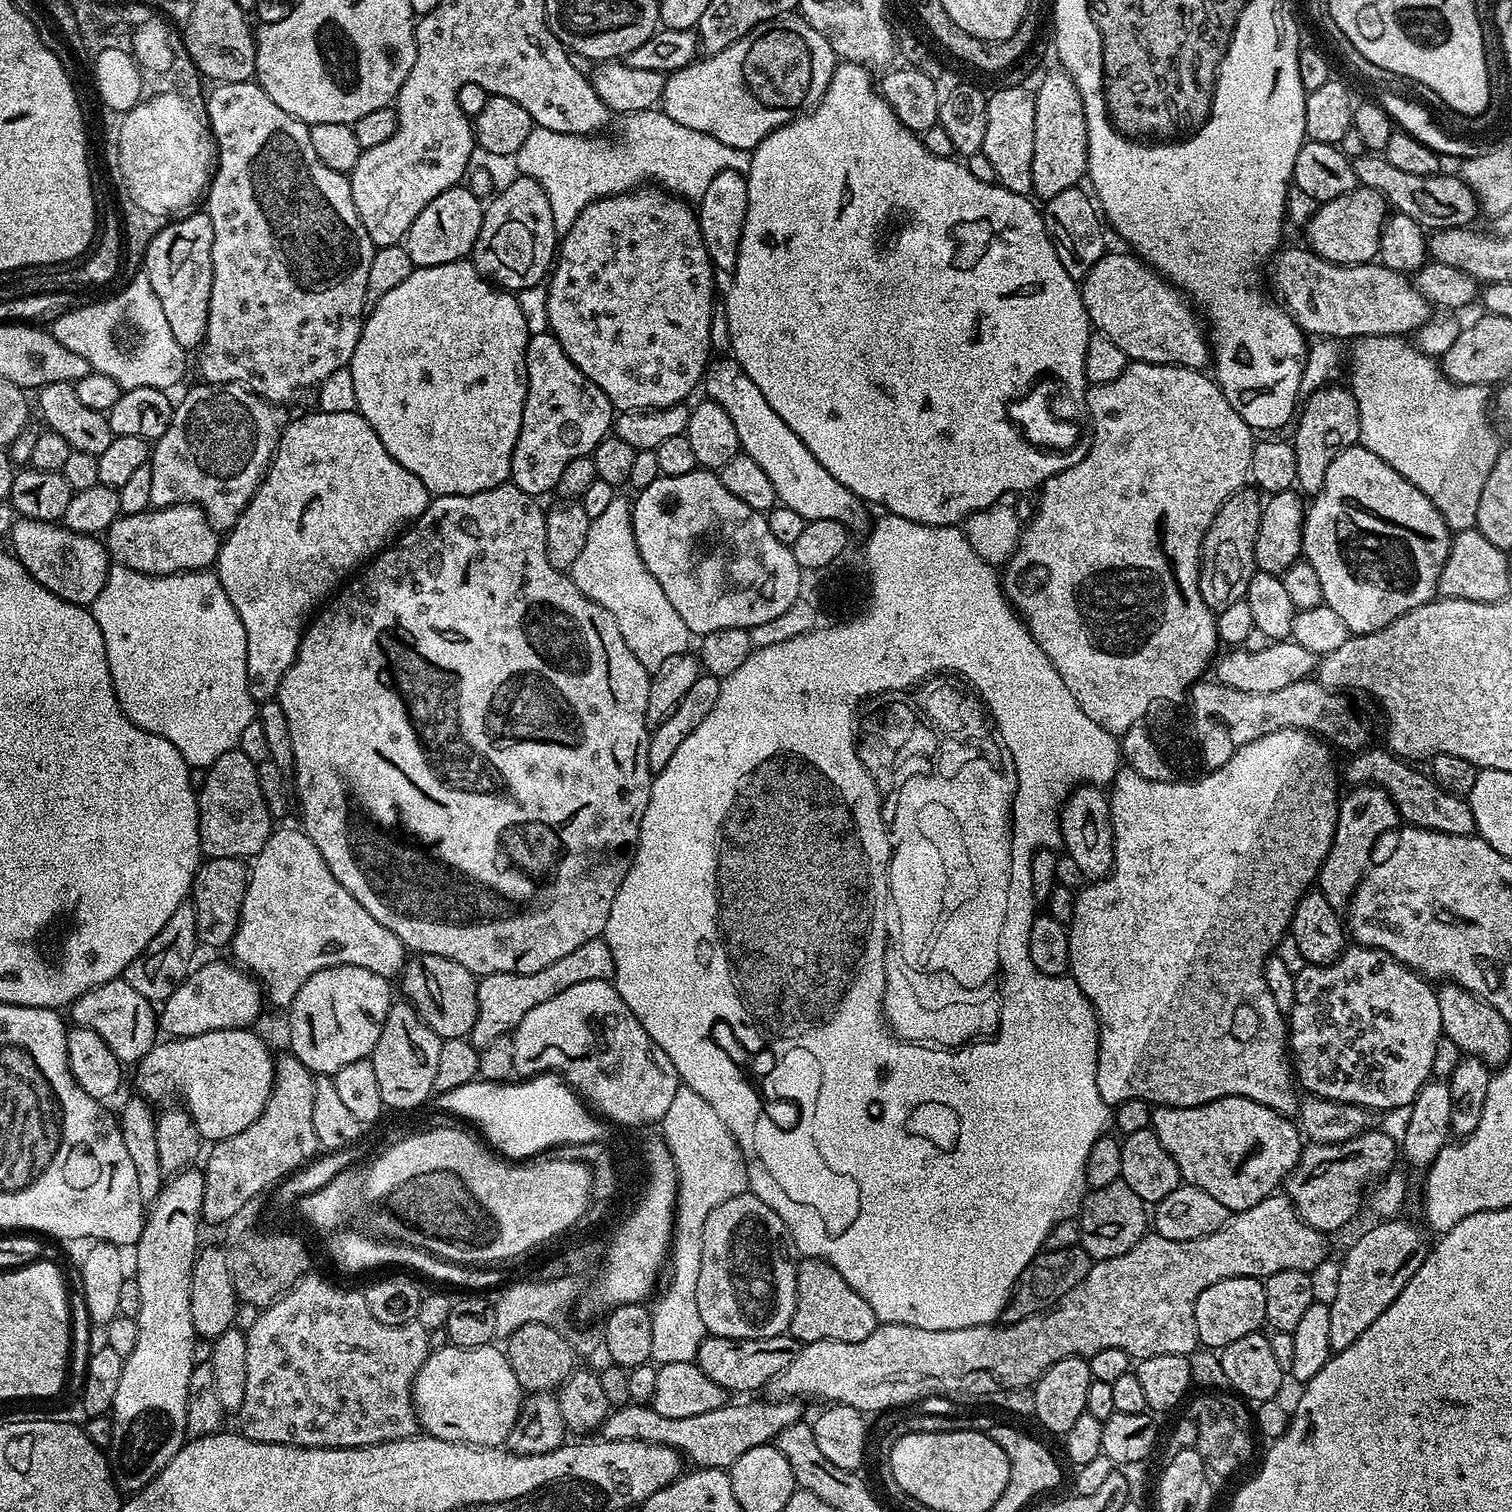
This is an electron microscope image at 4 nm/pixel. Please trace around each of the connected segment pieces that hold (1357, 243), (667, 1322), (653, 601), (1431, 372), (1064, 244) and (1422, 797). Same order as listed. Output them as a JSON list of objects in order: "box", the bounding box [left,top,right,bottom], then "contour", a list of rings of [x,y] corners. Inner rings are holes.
[{"box":[1306,186,1386,264],"contour":[[[1357,186],[1354,191],[1342,194],[1333,200],[1323,201],[1317,207],[1316,213],[1308,219],[1306,231],[1308,231],[1307,247],[1328,260],[1331,264],[1370,264],[1380,255],[1380,231],[1384,229],[1386,219],[1386,201],[1374,190],[1363,186]]]},{"box":[650,1084,749,1365],"contour":[[[685,1084],[674,1090],[674,1099],[670,1101],[666,1114],[658,1121],[658,1128],[664,1131],[662,1139],[670,1150],[676,1166],[676,1226],[670,1249],[670,1267],[658,1295],[650,1304],[652,1325],[656,1327],[654,1360],[657,1365],[662,1365],[670,1362],[695,1361],[698,1346],[704,1341],[706,1335],[704,1323],[702,1314],[698,1314],[698,1270],[702,1266],[702,1230],[706,1230],[706,1218],[710,1218],[710,1214],[718,1210],[722,1202],[730,1202],[730,1198],[738,1198],[743,1192],[749,1191],[749,1163],[744,1159],[744,1152],[738,1146],[734,1134],[726,1130],[726,1122],[718,1118],[714,1106],[710,1106],[710,1102],[702,1098],[702,1094],[690,1090],[690,1086]]]},{"box":[570,497,688,673],"contour":[[[616,497],[605,513],[591,519],[586,543],[572,564],[570,575],[582,594],[614,615],[626,646],[649,673],[662,666],[671,655],[687,651],[688,627],[641,560],[634,540],[631,503],[624,497]]]},{"box":[1346,336,1502,533],"contour":[[[1361,336],[1351,345],[1351,348],[1352,361],[1349,364],[1347,361],[1346,364],[1346,372],[1349,372],[1346,384],[1358,406],[1359,443],[1366,450],[1378,454],[1378,458],[1382,458],[1382,462],[1386,462],[1391,468],[1398,470],[1398,474],[1406,477],[1415,488],[1422,490],[1422,494],[1426,494],[1426,498],[1430,498],[1430,502],[1434,502],[1434,506],[1440,511],[1442,518],[1448,523],[1448,527],[1453,533],[1474,528],[1478,518],[1478,498],[1482,498],[1482,486],[1486,486],[1486,478],[1490,478],[1490,470],[1494,466],[1502,447],[1502,440],[1496,437],[1497,429],[1490,419],[1489,389],[1483,384],[1456,384],[1452,380],[1446,379],[1433,357],[1425,356],[1415,343],[1400,336]]]},{"box":[1042,186,1106,278],"contour":[[[1077,186],[1070,190],[1062,190],[1062,194],[1054,194],[1054,198],[1047,200],[1042,208],[1044,225],[1048,237],[1052,239],[1052,244],[1056,248],[1058,262],[1062,262],[1066,274],[1073,278],[1083,278],[1106,254],[1106,228],[1102,223],[1101,213],[1093,197],[1087,191],[1084,193],[1082,189],[1083,187]]]},{"box":[1342,746,1476,836],"contour":[[[1369,746],[1362,752],[1349,755],[1347,759],[1348,765],[1342,768],[1343,779],[1345,776],[1352,786],[1374,784],[1386,790],[1405,825],[1451,836],[1470,836],[1476,832],[1474,814],[1465,797],[1442,790],[1427,771],[1419,772],[1416,769],[1419,767],[1401,760],[1399,756],[1393,756],[1387,747]]]}]

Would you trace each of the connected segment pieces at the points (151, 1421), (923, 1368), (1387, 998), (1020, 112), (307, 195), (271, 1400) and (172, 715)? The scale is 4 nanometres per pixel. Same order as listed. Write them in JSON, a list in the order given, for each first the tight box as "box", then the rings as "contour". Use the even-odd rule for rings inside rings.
[{"box":[110,1166,204,1494],"contour":[[[191,1166],[183,1172],[165,1179],[158,1198],[147,1209],[144,1229],[134,1246],[136,1252],[136,1272],[138,1282],[138,1314],[134,1317],[138,1326],[138,1338],[134,1350],[124,1357],[122,1378],[118,1381],[118,1391],[112,1403],[112,1447],[110,1467],[112,1480],[124,1494],[140,1492],[178,1454],[186,1442],[186,1394],[190,1386],[193,1370],[191,1355],[194,1342],[198,1339],[194,1322],[190,1322],[190,1282],[192,1267],[196,1264],[196,1253],[201,1247],[202,1194],[204,1174],[199,1167]]]},{"box":[766,1194,1328,1414],"contour":[[[1273,1194],[1258,1202],[1258,1206],[1250,1206],[1250,1210],[1229,1215],[1226,1223],[1214,1230],[1214,1234],[1206,1234],[1197,1240],[1171,1240],[1155,1234],[1144,1236],[1134,1247],[1126,1250],[1126,1254],[1095,1261],[1086,1278],[1071,1288],[1059,1304],[1039,1316],[1022,1318],[1022,1322],[997,1322],[962,1330],[922,1330],[905,1324],[880,1324],[874,1334],[870,1334],[870,1338],[862,1338],[862,1342],[810,1342],[797,1351],[794,1362],[790,1362],[782,1374],[768,1383],[766,1392],[772,1398],[817,1396],[820,1400],[828,1400],[824,1402],[852,1404],[859,1412],[871,1414],[925,1401],[923,1391],[928,1381],[947,1387],[958,1386],[958,1378],[967,1375],[971,1368],[990,1370],[1005,1383],[1028,1388],[1035,1385],[1040,1375],[1054,1366],[1054,1362],[1067,1356],[1087,1358],[1098,1354],[1098,1350],[1122,1350],[1137,1361],[1154,1358],[1158,1354],[1189,1357],[1198,1348],[1194,1306],[1198,1302],[1198,1294],[1202,1294],[1206,1286],[1214,1286],[1214,1282],[1222,1282],[1226,1278],[1267,1278],[1270,1274],[1278,1274],[1278,1270],[1315,1273],[1315,1268],[1328,1252],[1328,1244],[1324,1240],[1327,1240],[1325,1233],[1311,1228],[1296,1213],[1287,1195]]]},{"box":[1290,946,1442,1110],"contour":[[[1363,946],[1345,947],[1343,954],[1332,964],[1309,964],[1296,974],[1294,982],[1294,1006],[1290,1013],[1290,1055],[1294,1072],[1301,1085],[1308,1084],[1307,1091],[1320,1097],[1350,1098],[1353,1104],[1369,1110],[1376,1108],[1407,1109],[1423,1084],[1428,1083],[1434,1066],[1434,1046],[1442,1035],[1442,1013],[1438,1010],[1437,989],[1419,972],[1397,962],[1393,956],[1377,948]]]},{"box":[982,88,1036,196],"contour":[[[1000,88],[988,96],[986,138],[982,151],[994,166],[996,183],[1019,196],[1032,192],[1032,159],[1034,158],[1034,106],[1036,97],[1024,88]]]},{"box":[198,80,376,402],"contour":[[[243,80],[242,82],[230,82],[229,84],[217,83],[216,88],[207,93],[206,101],[208,103],[208,121],[212,127],[212,135],[216,139],[216,150],[218,159],[214,165],[214,175],[211,177],[208,191],[206,193],[206,211],[210,218],[210,226],[214,226],[214,246],[212,247],[212,285],[210,286],[210,302],[208,303],[208,317],[206,318],[206,334],[204,342],[198,349],[200,355],[200,376],[199,379],[205,384],[241,384],[244,388],[251,389],[254,395],[261,396],[264,400],[273,402],[287,402],[299,388],[315,389],[324,379],[328,378],[334,370],[339,368],[347,368],[352,363],[352,355],[354,354],[354,346],[358,346],[358,338],[362,334],[362,326],[366,309],[366,278],[370,275],[370,262],[374,258],[376,248],[373,245],[370,234],[366,234],[366,226],[362,226],[362,218],[358,218],[358,210],[354,206],[354,198],[352,197],[352,181],[345,173],[338,170],[330,170],[330,166],[325,166],[318,158],[318,154],[314,154],[314,145],[310,142],[310,127],[303,124],[298,118],[294,118],[290,114],[286,114],[286,110],[282,110],[282,106],[277,106],[275,102],[270,102],[270,98],[260,89],[259,84],[252,80]]]},{"box":[238,1275,430,1448],"contour":[[[305,1275],[297,1281],[288,1292],[265,1307],[259,1313],[261,1316],[246,1328],[246,1394],[238,1413],[240,1435],[263,1444],[293,1444],[299,1448],[365,1448],[391,1440],[411,1440],[418,1432],[416,1407],[412,1405],[412,1384],[422,1362],[426,1362],[428,1357],[430,1334],[415,1319],[402,1326],[386,1326],[370,1314],[363,1291],[351,1292],[312,1275]]]},{"box":[90,564,258,770],"contour":[[[112,564],[106,586],[102,586],[102,594],[98,594],[90,611],[106,642],[106,662],[110,666],[114,694],[130,722],[166,738],[192,770],[207,770],[222,754],[239,745],[242,730],[257,719],[258,704],[252,699],[248,685],[246,630],[215,571],[151,576]]]}]

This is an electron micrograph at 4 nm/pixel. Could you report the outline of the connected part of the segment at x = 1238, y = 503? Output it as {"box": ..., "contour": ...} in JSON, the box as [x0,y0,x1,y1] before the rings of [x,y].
{"box":[1200,486,1261,614],"contour":[[[1245,486],[1220,507],[1214,522],[1206,530],[1204,545],[1200,548],[1200,593],[1214,614],[1226,610],[1226,606],[1234,606],[1234,602],[1248,595],[1250,578],[1258,571],[1256,539],[1261,511],[1261,497]]]}

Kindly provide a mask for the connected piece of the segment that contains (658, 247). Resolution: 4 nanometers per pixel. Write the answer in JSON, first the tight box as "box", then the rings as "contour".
{"box":[547,186,717,412],"contour":[[[637,186],[631,192],[603,196],[600,200],[590,202],[590,206],[586,206],[586,210],[582,210],[582,214],[574,218],[574,226],[570,226],[570,230],[563,233],[558,244],[554,267],[547,281],[547,284],[549,283],[547,327],[570,358],[570,362],[574,362],[574,366],[578,366],[578,370],[582,370],[582,374],[586,374],[586,378],[590,378],[590,382],[594,382],[594,386],[598,386],[602,394],[606,394],[613,409],[620,412],[635,412],[669,408],[675,404],[685,403],[689,399],[687,396],[695,388],[697,391],[698,385],[703,381],[704,370],[710,363],[710,353],[713,351],[710,326],[714,309],[712,295],[716,292],[715,278],[717,279],[708,251],[702,242],[700,217],[694,211],[693,205],[681,197],[669,194],[659,186]]]}

